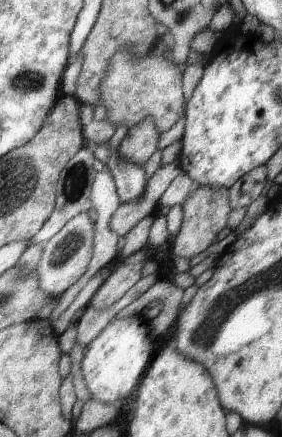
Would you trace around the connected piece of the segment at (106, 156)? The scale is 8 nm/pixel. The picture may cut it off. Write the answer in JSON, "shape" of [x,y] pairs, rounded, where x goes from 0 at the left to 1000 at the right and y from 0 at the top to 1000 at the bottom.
{"shape":[[[379,330],[337,332],[330,352],[379,380],[401,400],[429,465],[493,458],[525,416],[507,380],[486,380],[429,362],[418,343],[394,343]]]}

